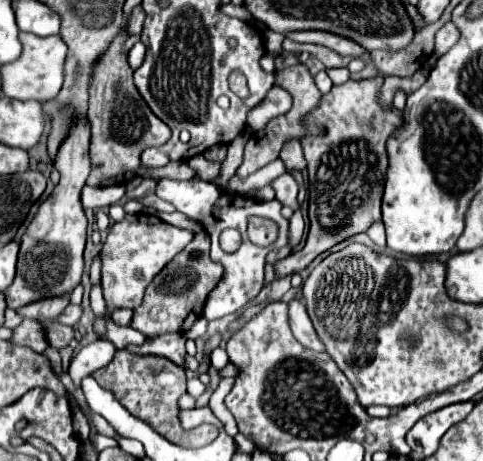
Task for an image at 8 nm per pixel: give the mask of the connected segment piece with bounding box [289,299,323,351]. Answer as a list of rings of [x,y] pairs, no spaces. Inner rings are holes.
[[[293,299],[289,303],[289,325],[291,325],[295,339],[303,347],[313,349],[313,351],[323,351],[323,343],[319,343],[315,329],[313,329],[313,323],[305,311],[305,303],[299,299]]]

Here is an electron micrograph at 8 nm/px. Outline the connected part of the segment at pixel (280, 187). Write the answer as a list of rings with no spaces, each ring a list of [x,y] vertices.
[[[284,173],[279,179],[275,179],[271,187],[275,189],[277,199],[279,199],[283,205],[289,205],[289,207],[297,209],[299,185],[297,185],[297,181],[295,181],[289,173]]]

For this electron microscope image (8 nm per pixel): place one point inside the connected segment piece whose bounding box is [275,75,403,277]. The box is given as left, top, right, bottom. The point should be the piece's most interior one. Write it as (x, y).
(347, 166)

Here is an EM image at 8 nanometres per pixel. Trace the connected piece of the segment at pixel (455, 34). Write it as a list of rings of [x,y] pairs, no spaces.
[[[451,21],[445,23],[445,25],[437,31],[437,35],[435,35],[435,55],[439,57],[439,55],[447,53],[447,51],[459,41],[459,37],[461,37],[459,29],[457,29]]]

